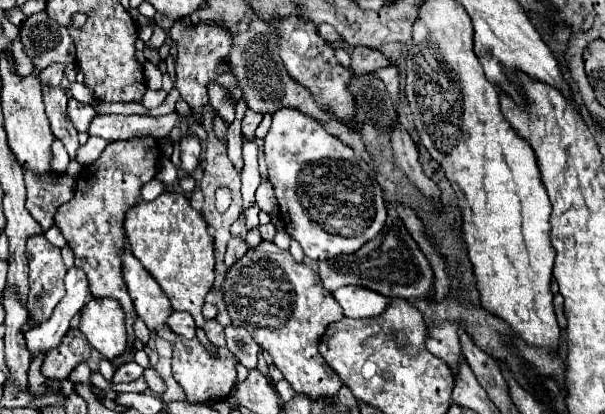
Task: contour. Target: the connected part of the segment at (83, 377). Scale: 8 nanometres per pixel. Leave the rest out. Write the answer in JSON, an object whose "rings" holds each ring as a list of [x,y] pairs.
{"rings":[[[80,363],[69,375],[69,380],[73,384],[84,384],[92,388],[90,382],[91,369],[87,363]]]}

